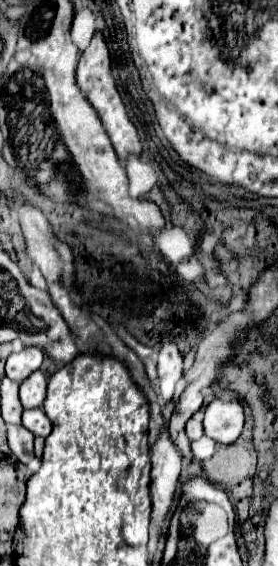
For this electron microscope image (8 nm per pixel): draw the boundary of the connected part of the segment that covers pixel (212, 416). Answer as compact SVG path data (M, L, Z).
M234 395L214 399L204 413L204 433L218 443L234 443L244 425L244 409Z

